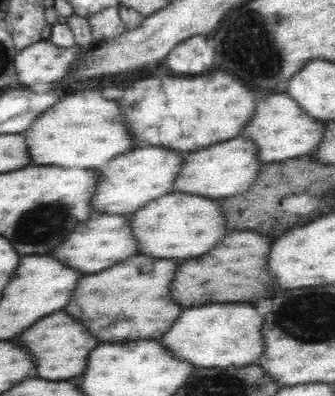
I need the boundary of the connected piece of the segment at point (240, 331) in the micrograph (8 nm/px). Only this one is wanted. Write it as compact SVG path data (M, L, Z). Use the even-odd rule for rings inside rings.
M244 302L234 304L204 304L204 306L192 306L182 310L180 318L164 334L159 336L161 343L174 352L174 356L192 362L196 368L236 368L244 367L246 364L258 362L258 358L266 352L264 340L262 340L262 316L256 312L254 306Z

